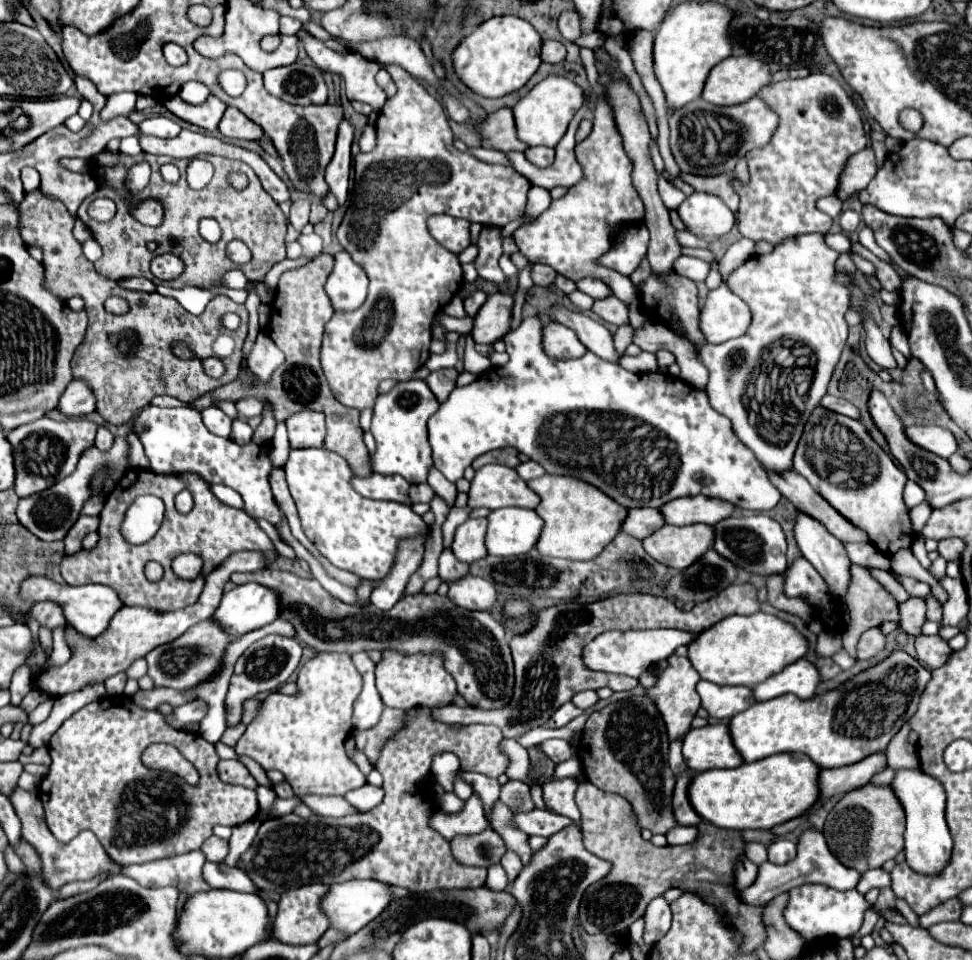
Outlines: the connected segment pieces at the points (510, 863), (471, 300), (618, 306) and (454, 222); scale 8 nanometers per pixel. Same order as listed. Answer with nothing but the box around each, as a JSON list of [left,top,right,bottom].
[[502,851,523,883],[464,291,486,317],[592,297,628,325],[428,215,470,253]]

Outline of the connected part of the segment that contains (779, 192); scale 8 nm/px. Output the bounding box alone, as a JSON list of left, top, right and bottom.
[732,73,868,245]

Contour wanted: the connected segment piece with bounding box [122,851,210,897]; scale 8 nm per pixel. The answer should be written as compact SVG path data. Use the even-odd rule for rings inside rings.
M190 851L186 855L174 855L168 859L156 859L144 865L124 867L124 875L132 877L144 887L176 887L188 897L210 891L208 883L202 877L204 855L200 851Z

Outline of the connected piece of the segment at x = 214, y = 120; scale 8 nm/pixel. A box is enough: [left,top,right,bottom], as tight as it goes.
[164,95,226,131]

